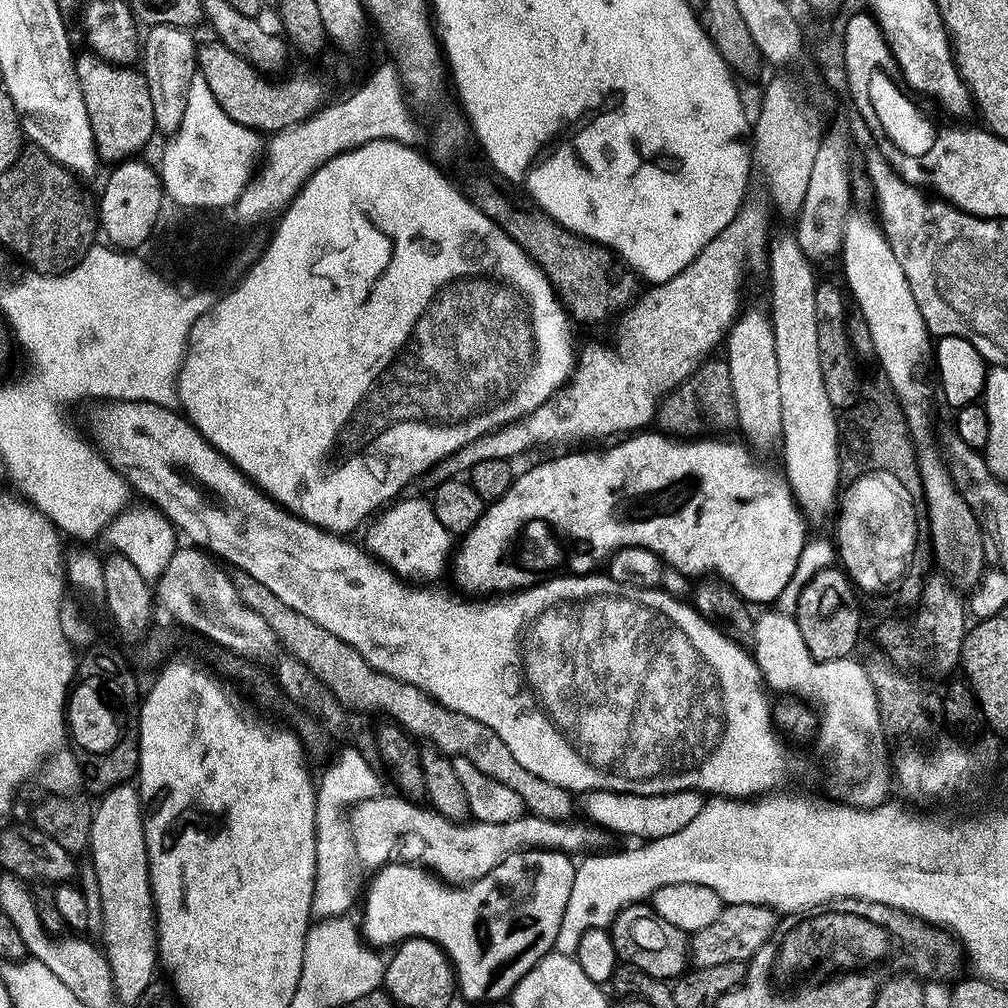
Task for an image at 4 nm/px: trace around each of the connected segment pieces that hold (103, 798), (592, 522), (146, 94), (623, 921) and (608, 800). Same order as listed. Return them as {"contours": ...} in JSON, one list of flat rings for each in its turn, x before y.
{"contours":[[[131,783,118,785,99,797,92,814,92,829,89,844,90,857,97,871,98,887,101,890,102,918,104,932,102,951,108,959,113,974,113,986,117,997,128,1006,135,1005,136,999,154,982,152,976,158,969,156,951,156,908,152,904,152,887,148,873,148,847,144,837,144,806,140,802,140,793]],[[637,431,635,434,621,439,624,441,614,445,609,452,572,452,569,456,558,457,557,460,544,460,541,464,534,465,529,472,522,473,521,476,519,473,504,496,491,501,485,507,482,518,478,518,475,526,463,533,461,540,464,541,461,544,459,542,454,552,454,559,450,564,451,571,456,571,457,582,465,584,474,591,471,592,474,594,511,594,522,588,531,588,545,574,556,574,561,570,567,570,572,574,595,573,599,569,596,567,600,563,603,565,620,548,644,547,656,553,665,565,677,568,689,578,715,574,719,579,727,582,743,600,747,600,753,605,768,606,771,605,768,604,771,600,779,601,783,597,786,586,792,581,792,575,798,566,798,558,806,543,806,535,804,536,806,517,801,512,799,504,796,503,787,479,779,471,776,473,774,469,752,460,753,449,747,443,735,444,732,440,724,440,728,438,676,439,663,431,652,431]],[[84,50,76,56,76,73,82,102,86,102,86,114,90,114,90,126,94,130,97,157,101,161,123,162,140,154,148,139,157,135,150,86,143,71,123,64,111,64,95,52]],[[651,903,628,904,610,925,617,957,635,971,645,972,656,980,675,981,684,975,690,964,689,933,670,926,652,908]],[[589,792,583,797,584,808,597,825,614,828,625,832,628,836,641,836,647,842,666,838,670,834,678,834,686,822,694,822,698,818,698,810,702,810,705,797,698,792,672,792,669,796,634,796,618,792]]]}

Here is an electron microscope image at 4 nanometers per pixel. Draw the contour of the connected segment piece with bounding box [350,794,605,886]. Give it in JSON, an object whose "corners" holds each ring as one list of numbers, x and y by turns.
{"corners":[[381,794,355,805,350,812,350,827,352,840,356,843,357,861,371,870,379,870,389,862,419,862,435,872,441,880,459,886,490,874,490,870,506,862,510,854,529,848,552,848,556,852,577,854,605,847,604,836,600,833,603,831,588,822,572,824,571,819,547,820,541,816,525,814,514,822,495,824,477,820,456,823,431,807,420,807,424,806,400,794]]}

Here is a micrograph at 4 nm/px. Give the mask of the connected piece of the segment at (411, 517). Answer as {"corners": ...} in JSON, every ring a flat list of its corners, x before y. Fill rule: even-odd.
{"corners":[[405,498,395,501,384,511,381,511,372,521,372,526,366,534,367,551,375,556,381,563,387,565,393,572,405,578,416,578,416,575,430,574,432,576,440,573,444,568,447,569,453,548,452,534,446,530,442,522,438,521,436,511,432,508,429,499]]}

